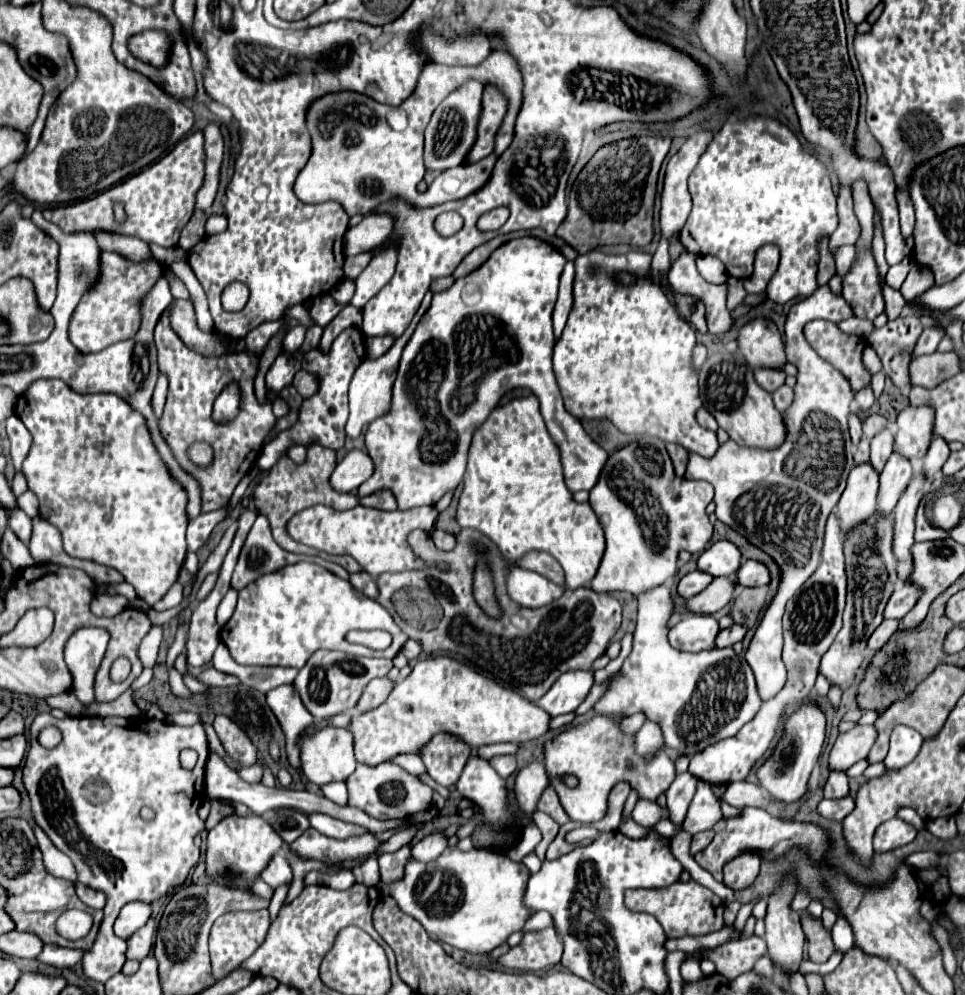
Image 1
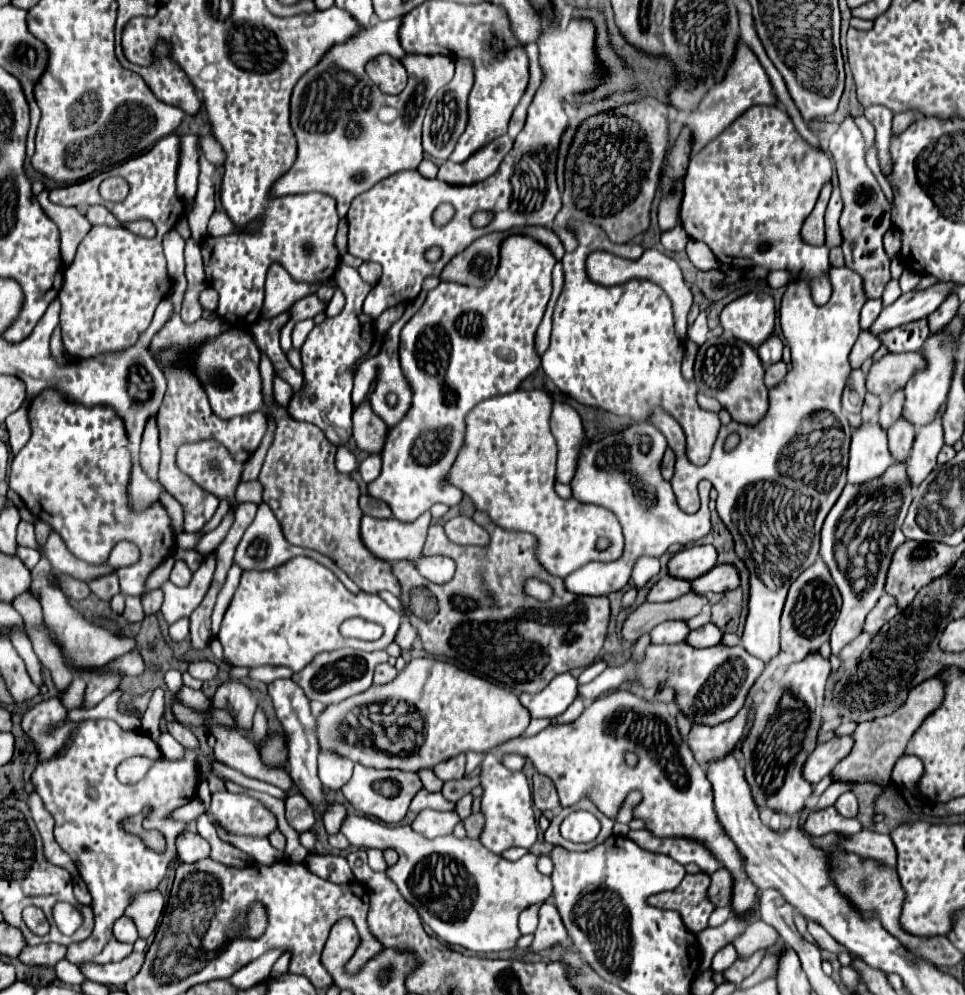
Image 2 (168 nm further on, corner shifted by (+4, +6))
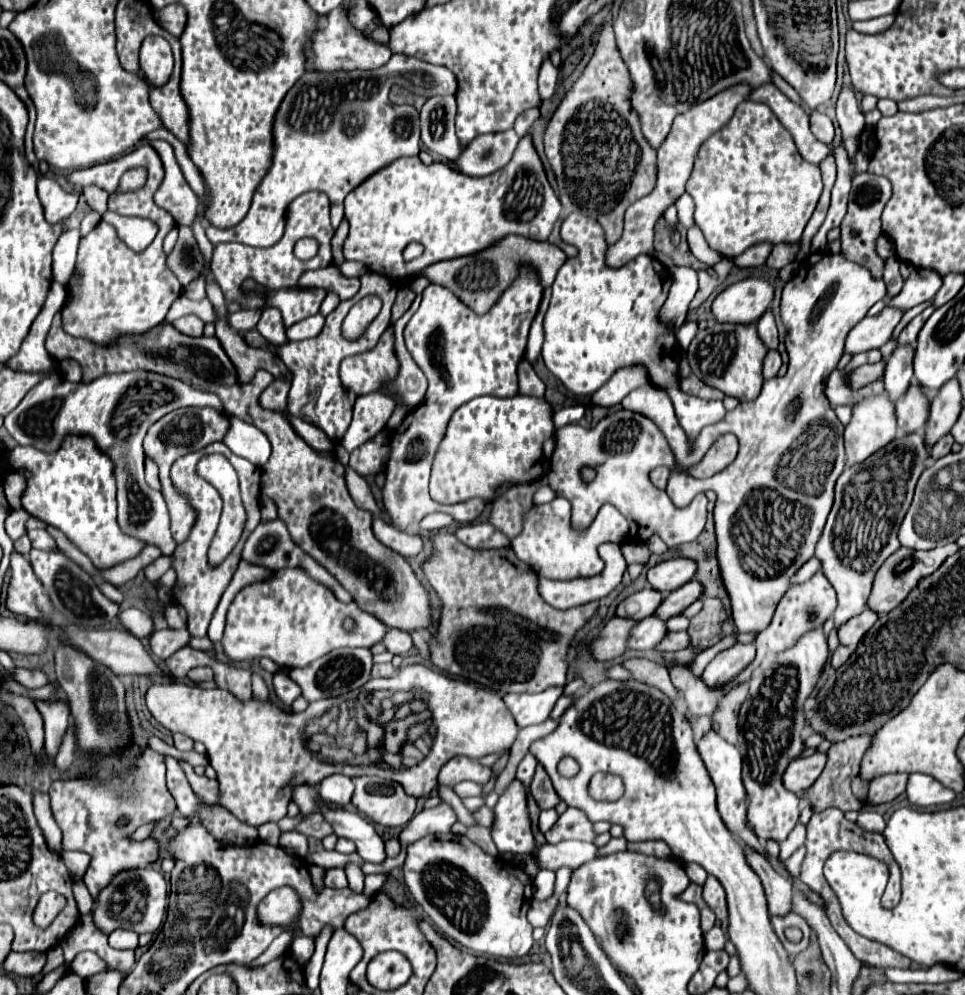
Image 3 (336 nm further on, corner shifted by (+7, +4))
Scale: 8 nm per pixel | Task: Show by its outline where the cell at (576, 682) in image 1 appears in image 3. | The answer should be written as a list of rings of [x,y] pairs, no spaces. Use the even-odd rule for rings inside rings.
[[[553,686],[539,694],[505,694],[503,700],[513,720],[517,722],[517,726],[525,728],[525,726],[545,722],[561,694],[563,694],[563,688]]]

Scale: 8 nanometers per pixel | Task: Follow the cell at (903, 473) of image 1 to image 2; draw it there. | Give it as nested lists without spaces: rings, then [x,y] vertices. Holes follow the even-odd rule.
[[[900,418],[892,428],[888,428],[888,450],[892,452],[892,458],[896,464],[906,462],[912,442],[914,442],[914,426],[908,424],[904,418]]]

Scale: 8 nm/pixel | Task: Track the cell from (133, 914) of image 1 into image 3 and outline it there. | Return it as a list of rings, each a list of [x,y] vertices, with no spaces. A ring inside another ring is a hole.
[[[115,930],[109,936],[109,946],[117,950],[135,950],[139,944],[139,936],[133,934],[131,930]]]

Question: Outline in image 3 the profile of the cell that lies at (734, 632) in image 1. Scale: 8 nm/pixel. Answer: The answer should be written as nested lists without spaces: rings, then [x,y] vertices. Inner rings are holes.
[[[669,632],[657,646],[657,652],[677,652],[689,646],[689,634],[687,632]]]

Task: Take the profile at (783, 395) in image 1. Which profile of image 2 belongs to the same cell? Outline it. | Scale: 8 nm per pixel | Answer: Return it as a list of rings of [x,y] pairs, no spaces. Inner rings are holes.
[[[776,362],[772,366],[766,368],[766,386],[774,388],[776,384],[780,384],[780,380],[784,380],[786,376],[786,364],[784,362]]]

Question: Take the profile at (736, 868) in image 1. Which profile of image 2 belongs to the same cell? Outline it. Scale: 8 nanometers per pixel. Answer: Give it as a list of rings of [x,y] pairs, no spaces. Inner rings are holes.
[[[718,868],[712,876],[712,884],[708,888],[708,896],[714,906],[726,906],[732,902],[732,874],[726,868]]]

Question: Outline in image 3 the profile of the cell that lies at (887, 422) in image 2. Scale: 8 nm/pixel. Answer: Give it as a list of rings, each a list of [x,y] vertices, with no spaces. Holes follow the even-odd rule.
[[[899,344],[891,356],[885,360],[885,392],[895,402],[899,400],[905,390],[911,386],[913,380],[913,346]]]

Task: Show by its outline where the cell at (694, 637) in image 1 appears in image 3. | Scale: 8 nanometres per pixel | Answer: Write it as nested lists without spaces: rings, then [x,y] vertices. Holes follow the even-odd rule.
[[[655,616],[639,620],[637,626],[629,632],[629,648],[631,650],[651,650],[663,636],[667,634],[665,622]]]

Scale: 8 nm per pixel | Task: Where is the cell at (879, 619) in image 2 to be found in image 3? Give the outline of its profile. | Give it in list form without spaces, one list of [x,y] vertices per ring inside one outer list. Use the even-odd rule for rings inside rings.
[[[863,610],[861,614],[857,614],[857,618],[851,618],[849,622],[845,622],[845,626],[841,626],[839,632],[839,642],[843,646],[855,648],[857,642],[865,636],[865,632],[877,622],[877,614],[871,610]]]

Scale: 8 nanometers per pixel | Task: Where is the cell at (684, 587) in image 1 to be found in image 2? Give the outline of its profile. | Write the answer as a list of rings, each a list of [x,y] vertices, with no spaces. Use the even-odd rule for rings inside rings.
[[[662,576],[650,590],[648,602],[666,602],[674,600],[682,594],[688,594],[692,590],[690,580],[676,580],[676,576]]]

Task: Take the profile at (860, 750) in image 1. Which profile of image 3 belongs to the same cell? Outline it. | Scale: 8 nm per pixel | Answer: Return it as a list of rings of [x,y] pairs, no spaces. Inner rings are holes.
[[[821,752],[801,758],[801,760],[793,760],[783,774],[783,786],[789,792],[801,794],[819,778],[819,774],[825,768],[825,762],[827,762],[827,756]]]

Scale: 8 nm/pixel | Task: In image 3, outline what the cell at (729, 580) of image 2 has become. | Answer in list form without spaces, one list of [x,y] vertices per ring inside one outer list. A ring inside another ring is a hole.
[[[691,580],[687,582],[685,586],[681,586],[679,590],[673,590],[669,592],[663,600],[661,600],[661,606],[655,610],[655,616],[661,618],[663,622],[667,622],[669,618],[673,616],[679,616],[681,610],[685,610],[695,598],[701,596],[701,584]]]

